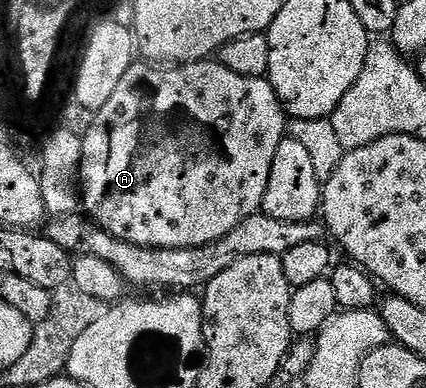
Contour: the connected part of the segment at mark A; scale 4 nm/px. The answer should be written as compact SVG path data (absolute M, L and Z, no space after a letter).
M136 60L130 68L126 68L126 76L122 76L118 88L114 88L114 96L110 96L110 100L106 100L106 104L102 104L102 108L91 115L92 123L89 124L88 131L83 131L84 147L78 175L78 182L82 187L83 209L88 209L87 217L107 234L135 246L149 246L152 250L181 250L222 240L222 236L226 236L230 228L263 207L270 168L274 164L274 152L278 152L278 144L286 136L286 111L280 105L280 97L274 92L267 77L244 76L223 66L219 60L199 60L183 64L147 61Z

